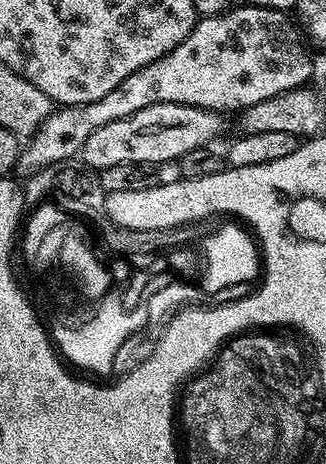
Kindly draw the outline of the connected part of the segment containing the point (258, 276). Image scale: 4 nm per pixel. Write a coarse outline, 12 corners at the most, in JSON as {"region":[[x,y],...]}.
{"region":[[224,212],[208,240],[170,256],[190,274],[198,302],[220,308],[220,294],[248,284],[262,290],[266,242],[242,212]]}

